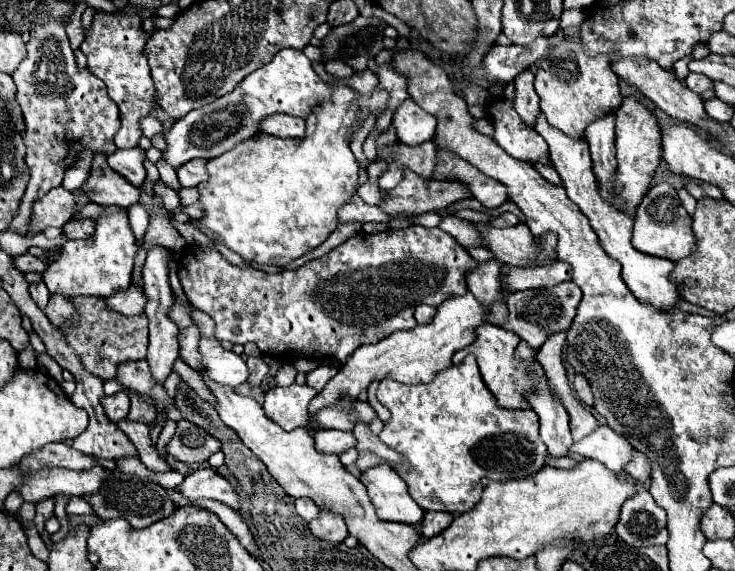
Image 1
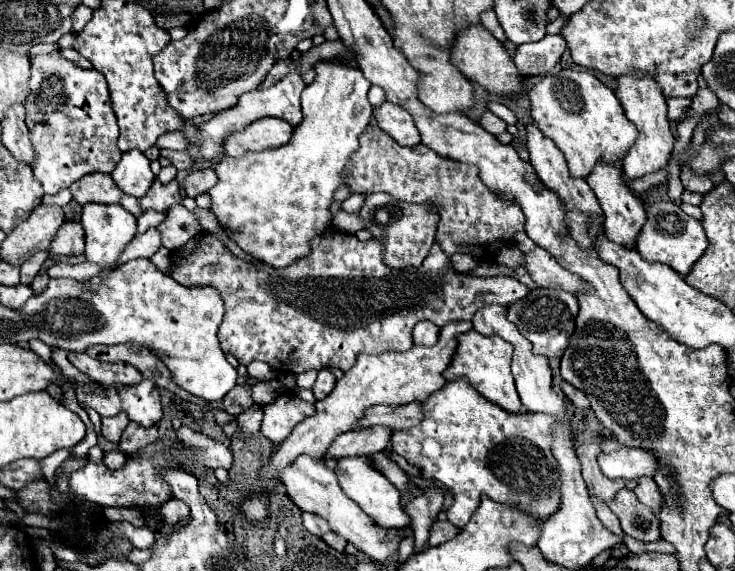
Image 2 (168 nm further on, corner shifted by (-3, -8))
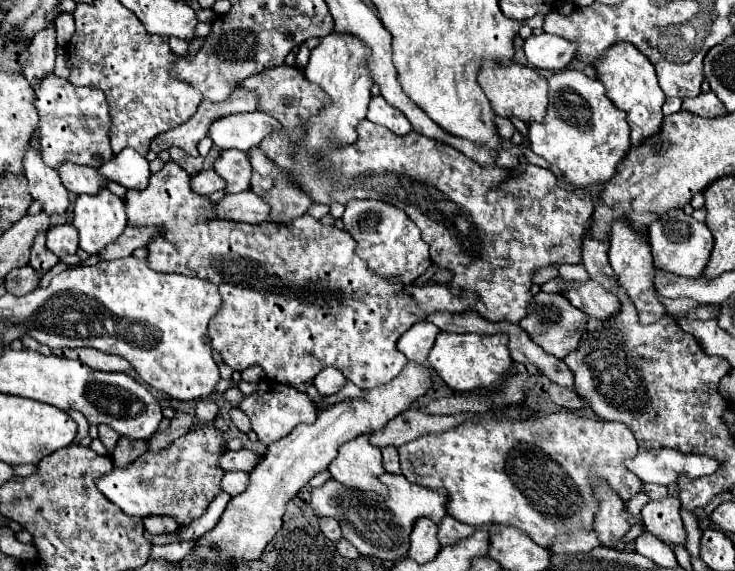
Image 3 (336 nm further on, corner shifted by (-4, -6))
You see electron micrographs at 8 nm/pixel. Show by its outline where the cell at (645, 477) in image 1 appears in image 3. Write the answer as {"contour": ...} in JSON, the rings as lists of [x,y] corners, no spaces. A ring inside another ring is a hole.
{"contour":[[[663,498],[657,502],[649,502],[641,514],[645,522],[645,530],[657,536],[663,544],[685,546],[685,528],[679,516],[681,502],[677,498]]]}

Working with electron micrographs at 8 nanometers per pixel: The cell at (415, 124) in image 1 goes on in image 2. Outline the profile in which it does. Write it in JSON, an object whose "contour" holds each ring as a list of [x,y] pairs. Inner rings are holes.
{"contour":[[[384,102],[380,108],[374,110],[374,116],[378,120],[378,126],[392,136],[400,146],[416,146],[420,144],[420,132],[412,122],[412,116],[408,110],[400,108],[398,104]]]}

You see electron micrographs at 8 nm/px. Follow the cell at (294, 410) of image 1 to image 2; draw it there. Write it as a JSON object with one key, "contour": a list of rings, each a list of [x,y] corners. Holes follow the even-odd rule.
{"contour":[[[282,394],[272,404],[264,406],[260,432],[274,444],[284,442],[294,426],[314,414],[314,404],[300,400],[296,394]]]}

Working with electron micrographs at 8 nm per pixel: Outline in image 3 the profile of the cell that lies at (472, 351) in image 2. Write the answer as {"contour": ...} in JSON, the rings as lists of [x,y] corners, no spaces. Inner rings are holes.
{"contour":[[[439,332],[435,346],[429,354],[429,364],[435,372],[445,380],[445,384],[459,392],[471,392],[475,388],[493,386],[511,366],[511,356],[507,350],[509,336],[507,334],[451,334]]]}

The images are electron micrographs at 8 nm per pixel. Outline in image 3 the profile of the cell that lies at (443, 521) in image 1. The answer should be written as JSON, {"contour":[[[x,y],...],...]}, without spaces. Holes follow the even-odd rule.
{"contour":[[[445,516],[443,522],[439,524],[439,534],[437,534],[437,538],[439,538],[441,546],[449,546],[449,544],[455,546],[461,538],[469,538],[473,532],[475,532],[473,526],[465,526],[465,524],[457,522],[455,518]]]}

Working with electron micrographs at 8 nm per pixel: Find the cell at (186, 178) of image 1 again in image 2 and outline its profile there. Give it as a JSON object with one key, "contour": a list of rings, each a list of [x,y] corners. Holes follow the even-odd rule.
{"contour":[[[212,168],[206,170],[194,170],[184,178],[184,192],[186,196],[198,196],[202,192],[208,192],[216,184],[216,172]]]}

